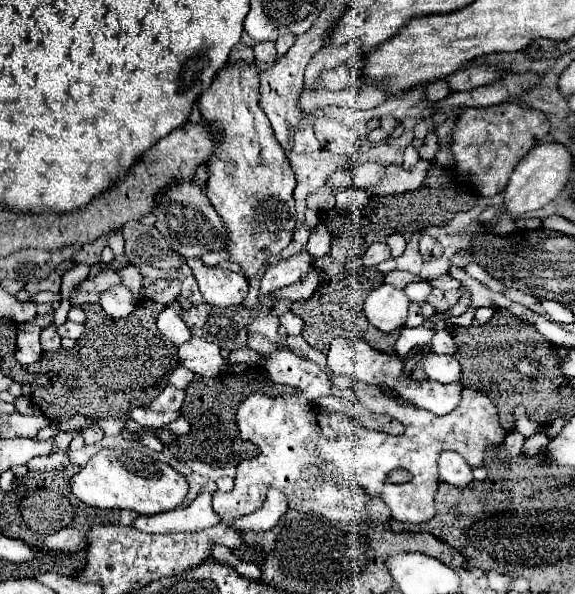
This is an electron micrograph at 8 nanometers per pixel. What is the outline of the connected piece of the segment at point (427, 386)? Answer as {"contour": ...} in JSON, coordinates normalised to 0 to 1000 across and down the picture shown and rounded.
{"contour":[[[710,635],[710,675],[734,689],[744,689],[762,699],[776,699],[793,689],[800,675],[803,652],[797,645],[758,645],[748,638],[723,641]]]}

